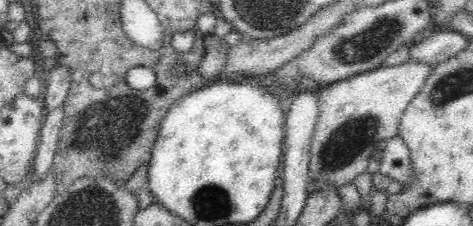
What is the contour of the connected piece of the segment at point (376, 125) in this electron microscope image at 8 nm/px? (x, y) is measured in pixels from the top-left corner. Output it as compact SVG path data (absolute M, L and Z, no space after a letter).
M408 60L398 66L380 66L321 87L317 92L318 116L311 140L311 186L333 184L340 188L352 183L361 172L366 172L374 144L398 135L406 107L422 90L426 77L435 66Z

